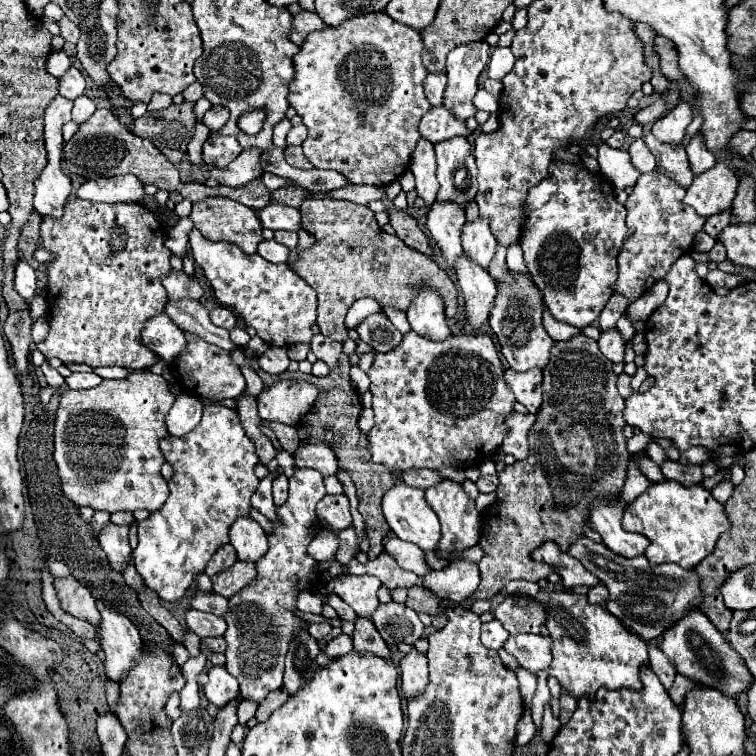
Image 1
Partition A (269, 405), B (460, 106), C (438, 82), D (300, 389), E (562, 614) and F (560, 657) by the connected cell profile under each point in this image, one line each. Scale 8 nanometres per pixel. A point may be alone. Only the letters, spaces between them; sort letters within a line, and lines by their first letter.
A D
B
C
E F

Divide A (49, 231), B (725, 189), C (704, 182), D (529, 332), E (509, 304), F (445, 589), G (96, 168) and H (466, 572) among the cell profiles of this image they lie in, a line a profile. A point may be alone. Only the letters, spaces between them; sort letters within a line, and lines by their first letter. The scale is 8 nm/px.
A
B C
D E
F H
G

